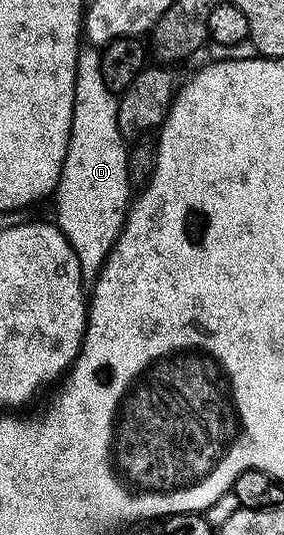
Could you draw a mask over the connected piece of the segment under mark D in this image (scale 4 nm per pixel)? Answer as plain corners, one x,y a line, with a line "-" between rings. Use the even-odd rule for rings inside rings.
87,47
77,59
71,134
59,184
53,194
54,224
59,226
65,239
69,239
69,247
77,251
77,263
81,263
81,271
87,279
98,277
103,269
105,259
127,221
129,202
133,197
131,181
127,178
125,138
117,123
119,98
105,87
99,55
98,48

